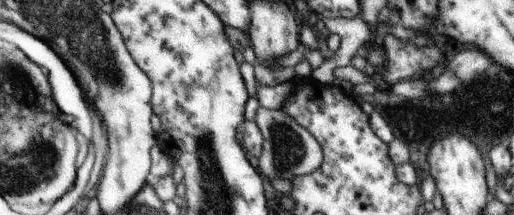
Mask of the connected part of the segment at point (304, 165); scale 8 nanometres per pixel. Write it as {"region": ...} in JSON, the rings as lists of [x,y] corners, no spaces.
{"region":[[[258,107],[254,124],[258,126],[262,136],[262,152],[256,159],[256,163],[262,176],[266,176],[268,180],[291,180],[294,176],[310,174],[320,167],[322,162],[320,144],[312,134],[306,132],[306,128],[302,128],[300,124],[294,122],[294,118],[284,114],[281,107],[272,110]]]}

